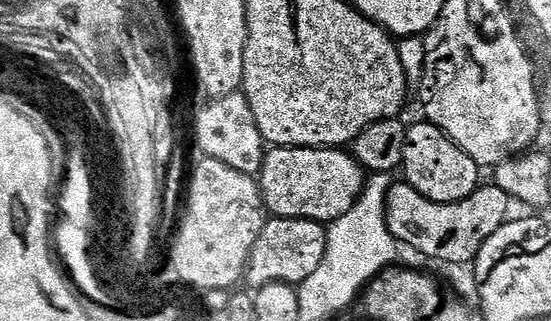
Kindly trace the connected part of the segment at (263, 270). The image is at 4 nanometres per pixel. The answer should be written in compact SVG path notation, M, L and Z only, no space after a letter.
M269 219L252 247L246 269L247 283L252 283L252 288L256 290L270 283L303 284L310 274L314 274L314 270L318 270L318 266L322 266L327 241L327 227L317 220Z

